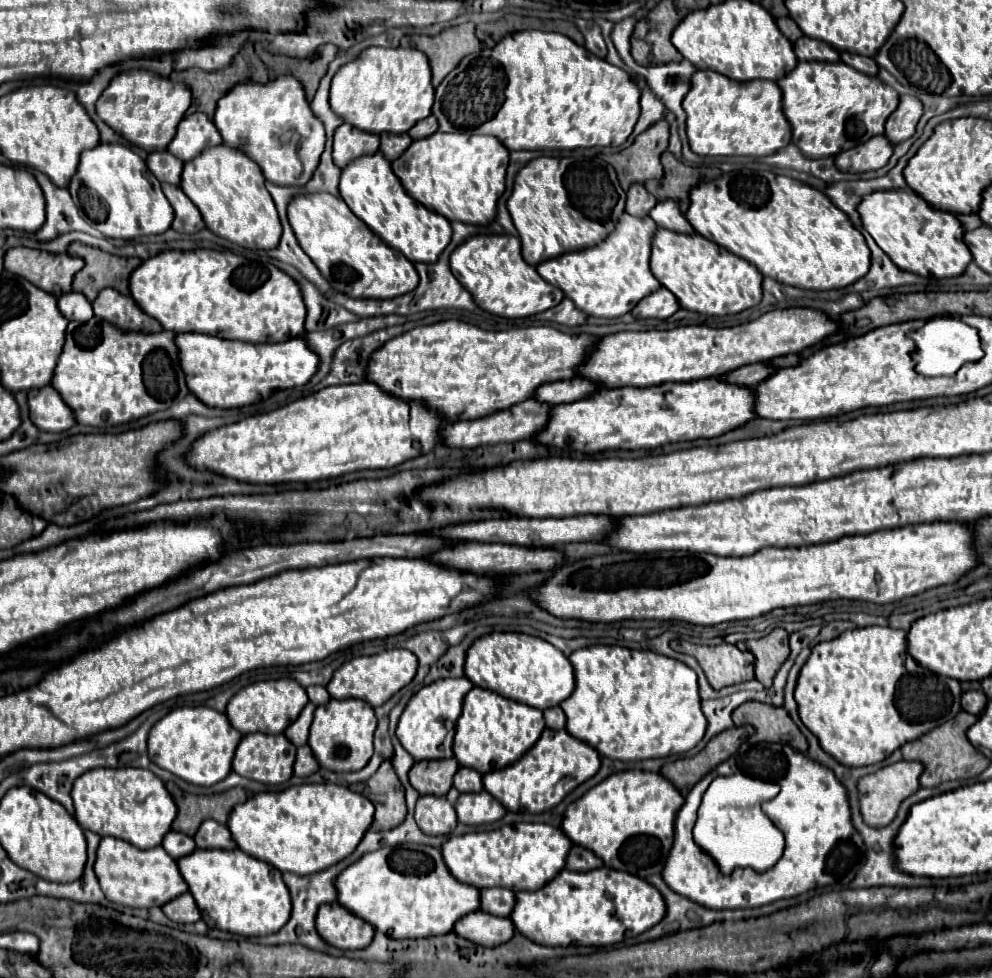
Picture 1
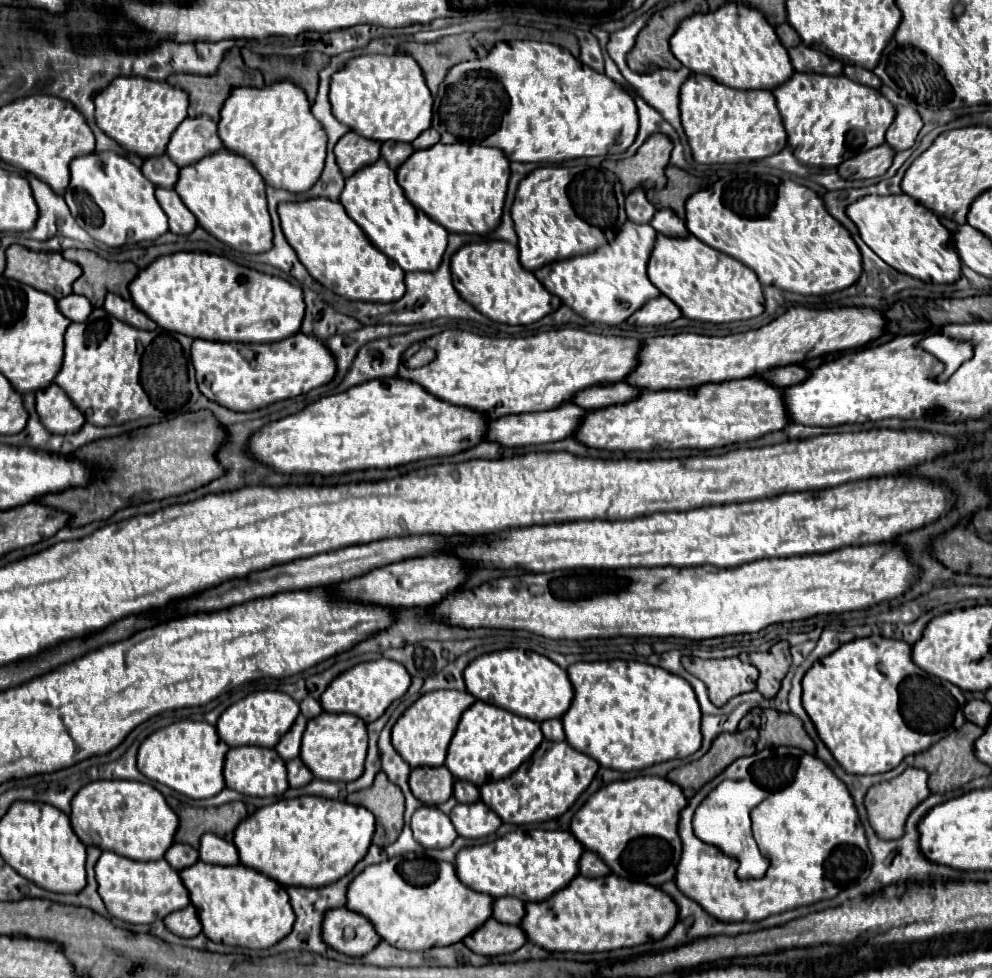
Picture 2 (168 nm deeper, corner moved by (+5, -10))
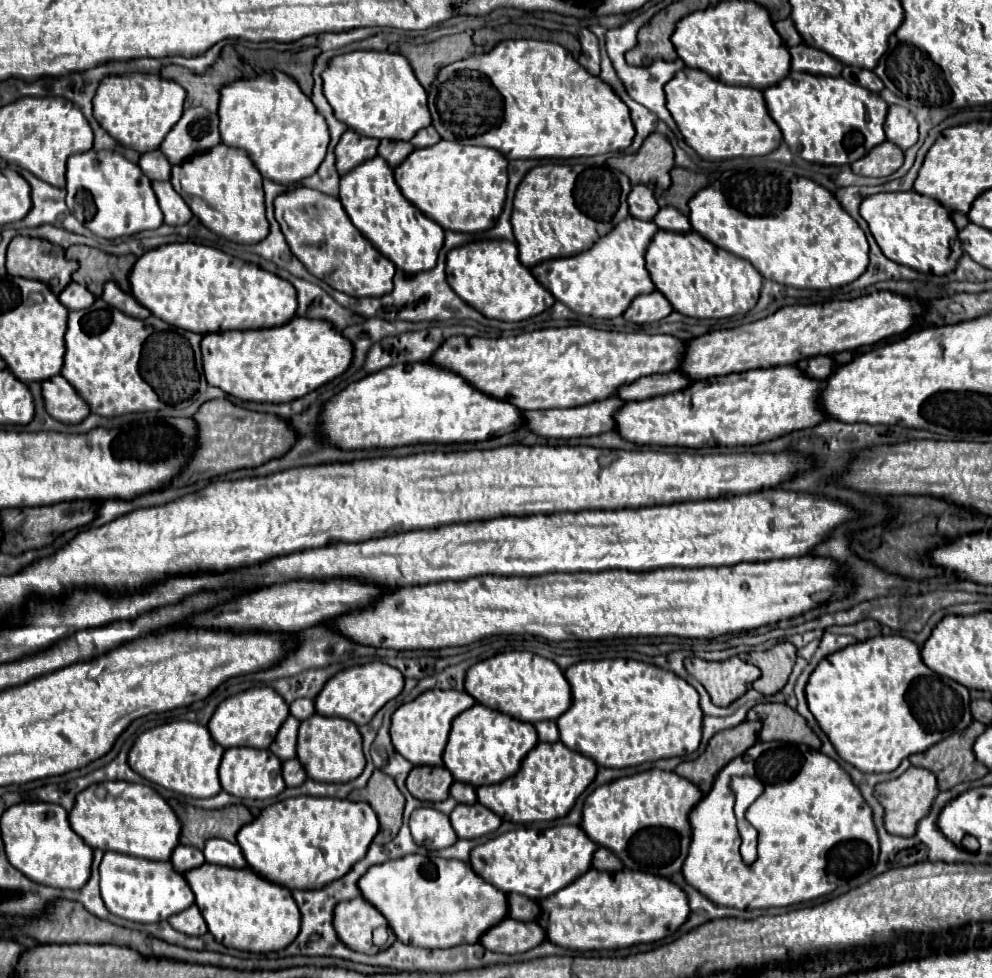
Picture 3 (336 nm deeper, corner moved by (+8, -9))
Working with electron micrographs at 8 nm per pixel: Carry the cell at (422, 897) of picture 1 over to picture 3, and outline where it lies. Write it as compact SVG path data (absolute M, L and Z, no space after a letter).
M406 855L402 859L386 861L376 867L370 867L360 879L362 895L378 907L378 911L388 919L388 925L402 943L424 949L448 949L464 943L476 943L480 937L500 923L508 915L508 897L496 887L486 883L480 875L474 873L472 865L460 859L442 859L434 855Z

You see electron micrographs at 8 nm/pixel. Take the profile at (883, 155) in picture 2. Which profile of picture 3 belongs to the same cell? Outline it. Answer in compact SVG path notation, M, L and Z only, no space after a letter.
M884 141L876 145L868 155L852 163L852 171L864 177L888 177L896 169L900 169L902 163L904 163L904 151L898 145Z

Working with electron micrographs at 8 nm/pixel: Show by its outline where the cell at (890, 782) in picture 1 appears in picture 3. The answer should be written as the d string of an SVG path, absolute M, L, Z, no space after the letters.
M910 767L898 779L878 783L876 791L874 791L876 799L880 799L880 803L884 803L884 809L886 809L884 823L888 827L888 831L894 835L902 835L902 837L912 837L916 833L920 819L924 819L930 813L932 803L938 797L938 793L940 793L940 789L938 789L934 773L930 773L928 769L922 769L922 767Z

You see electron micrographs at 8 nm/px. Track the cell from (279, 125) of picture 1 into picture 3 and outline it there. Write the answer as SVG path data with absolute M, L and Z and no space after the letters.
M266 71L254 79L240 79L220 89L222 143L246 149L260 175L288 185L316 173L330 143L328 125L296 81L282 71Z

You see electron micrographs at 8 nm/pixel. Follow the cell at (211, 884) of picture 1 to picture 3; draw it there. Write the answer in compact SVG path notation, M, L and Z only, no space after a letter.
M204 863L202 867L184 873L184 877L196 895L196 905L200 907L210 933L226 947L252 953L280 951L300 933L300 911L292 891L266 881L250 867L232 869Z

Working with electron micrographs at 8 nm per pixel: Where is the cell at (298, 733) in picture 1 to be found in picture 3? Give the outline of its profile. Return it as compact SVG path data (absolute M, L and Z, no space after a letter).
M292 715L284 721L284 725L280 727L274 743L270 745L270 751L280 759L294 759L296 757L296 735L298 735L298 719L292 719Z

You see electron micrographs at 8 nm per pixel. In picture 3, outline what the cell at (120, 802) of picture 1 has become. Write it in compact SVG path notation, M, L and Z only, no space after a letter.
M104 781L84 789L70 811L70 825L92 849L156 861L168 861L180 843L180 821L172 807L152 787L128 781Z

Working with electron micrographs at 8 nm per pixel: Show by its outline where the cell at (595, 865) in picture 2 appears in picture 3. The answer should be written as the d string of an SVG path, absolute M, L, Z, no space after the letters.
M600 847L594 855L594 861L592 861L592 867L596 869L608 869L608 871L620 871L622 869L622 861L612 853L608 851L606 847Z

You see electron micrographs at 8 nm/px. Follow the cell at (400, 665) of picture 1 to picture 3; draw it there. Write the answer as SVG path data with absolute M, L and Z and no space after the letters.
M374 661L368 665L356 665L336 673L332 679L326 681L322 691L314 699L316 713L326 717L344 717L360 727L370 723L370 719L378 713L378 709L390 699L394 699L402 691L402 687L404 687L404 677L400 675L400 671L396 671L386 663Z

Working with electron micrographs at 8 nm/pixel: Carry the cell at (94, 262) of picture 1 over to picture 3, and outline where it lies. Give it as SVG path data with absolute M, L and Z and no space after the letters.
M72 245L70 259L78 259L80 269L74 273L74 281L86 283L90 291L100 297L102 287L106 281L118 283L124 291L130 291L130 269L136 263L136 255L108 255L104 251L98 251L88 245Z

